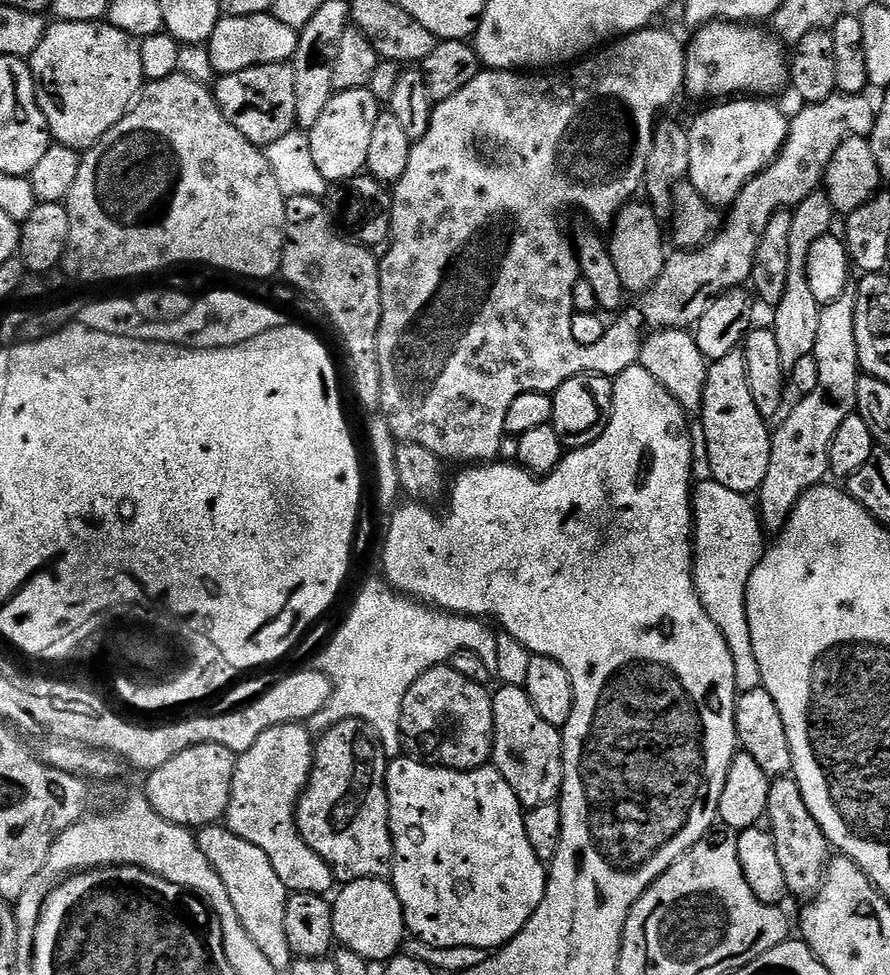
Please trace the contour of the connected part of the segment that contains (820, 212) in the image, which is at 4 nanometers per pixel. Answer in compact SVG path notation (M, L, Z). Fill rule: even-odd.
M823 190L811 192L801 204L791 209L791 213L790 271L786 274L786 294L782 294L782 302L774 305L776 317L770 321L772 332L778 338L785 370L791 370L799 360L811 356L814 342L818 342L818 318L822 306L818 298L814 298L810 282L806 282L806 258L810 246L814 246L818 238L829 235L833 231L832 223L838 219L836 208L830 202L828 193Z

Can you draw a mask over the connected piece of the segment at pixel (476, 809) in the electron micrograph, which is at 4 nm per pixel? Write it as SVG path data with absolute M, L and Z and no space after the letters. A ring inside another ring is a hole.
M407 755L395 757L386 774L388 821L396 855L390 883L402 902L405 929L435 948L503 948L526 926L548 889L549 869L526 838L526 809L495 766L459 772Z

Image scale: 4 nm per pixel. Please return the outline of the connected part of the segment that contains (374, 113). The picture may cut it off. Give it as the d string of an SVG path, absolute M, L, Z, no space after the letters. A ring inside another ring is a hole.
M368 88L333 93L321 117L308 130L314 166L318 167L325 181L329 184L340 183L359 175L367 167L371 135L381 111L380 101Z

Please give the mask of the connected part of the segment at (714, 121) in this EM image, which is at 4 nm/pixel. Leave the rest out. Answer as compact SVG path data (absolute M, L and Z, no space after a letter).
M732 98L727 102L720 102L717 108L708 108L693 124L687 125L690 138L690 170L689 182L706 198L706 202L721 210L735 204L741 190L749 180L755 178L762 169L768 167L776 155L784 149L788 141L789 117L773 101L768 98Z

